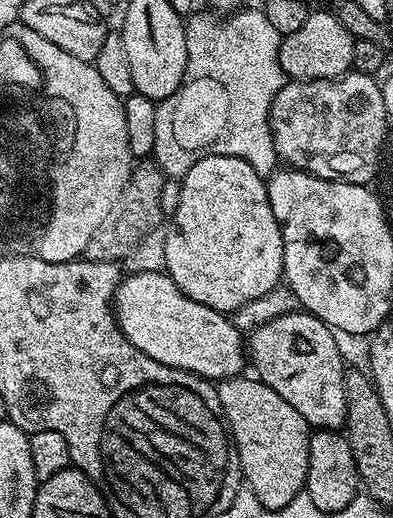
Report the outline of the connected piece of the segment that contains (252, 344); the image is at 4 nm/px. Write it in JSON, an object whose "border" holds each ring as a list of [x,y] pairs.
{"border":[[[315,314],[276,316],[276,320],[249,331],[248,362],[254,365],[256,377],[284,396],[311,428],[341,431],[346,425],[344,376],[348,366],[342,363],[342,350],[334,337],[335,331]]]}

